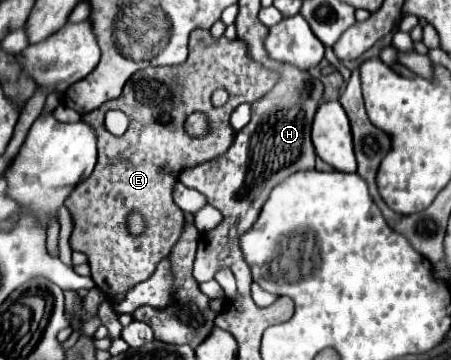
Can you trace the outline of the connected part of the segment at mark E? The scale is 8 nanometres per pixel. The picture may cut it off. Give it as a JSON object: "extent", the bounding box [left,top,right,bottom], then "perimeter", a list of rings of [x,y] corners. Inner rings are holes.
{"extent":[66,29,278,299],"perimeter":[[[196,29],[190,33],[188,49],[190,49],[188,59],[182,65],[140,69],[126,81],[124,95],[120,95],[118,99],[106,101],[102,107],[82,115],[82,121],[88,123],[98,135],[98,163],[94,167],[94,173],[82,183],[78,183],[78,187],[74,187],[72,195],[66,199],[66,207],[74,221],[70,247],[74,251],[82,251],[88,257],[92,279],[96,287],[106,295],[106,299],[122,299],[122,295],[126,295],[130,287],[134,287],[140,281],[146,281],[154,273],[156,265],[170,253],[170,247],[178,241],[178,235],[182,233],[182,227],[184,227],[182,209],[172,199],[172,187],[180,171],[226,153],[230,143],[234,141],[234,129],[228,123],[230,113],[242,103],[260,99],[278,81],[278,75],[274,75],[272,71],[266,71],[266,67],[262,67],[260,63],[252,63],[252,59],[246,55],[246,45],[238,39],[228,41],[220,37],[218,41],[214,41],[210,37],[210,31]],[[216,89],[226,89],[230,95],[226,105],[222,107],[214,107],[210,101]],[[108,109],[120,109],[128,115],[130,125],[122,137],[114,137],[112,133],[106,131],[104,115]],[[196,111],[204,113],[210,125],[210,133],[204,137],[190,137],[184,131],[186,117]],[[130,211],[144,213],[146,231],[140,237],[132,237],[126,229],[126,215]]]}

